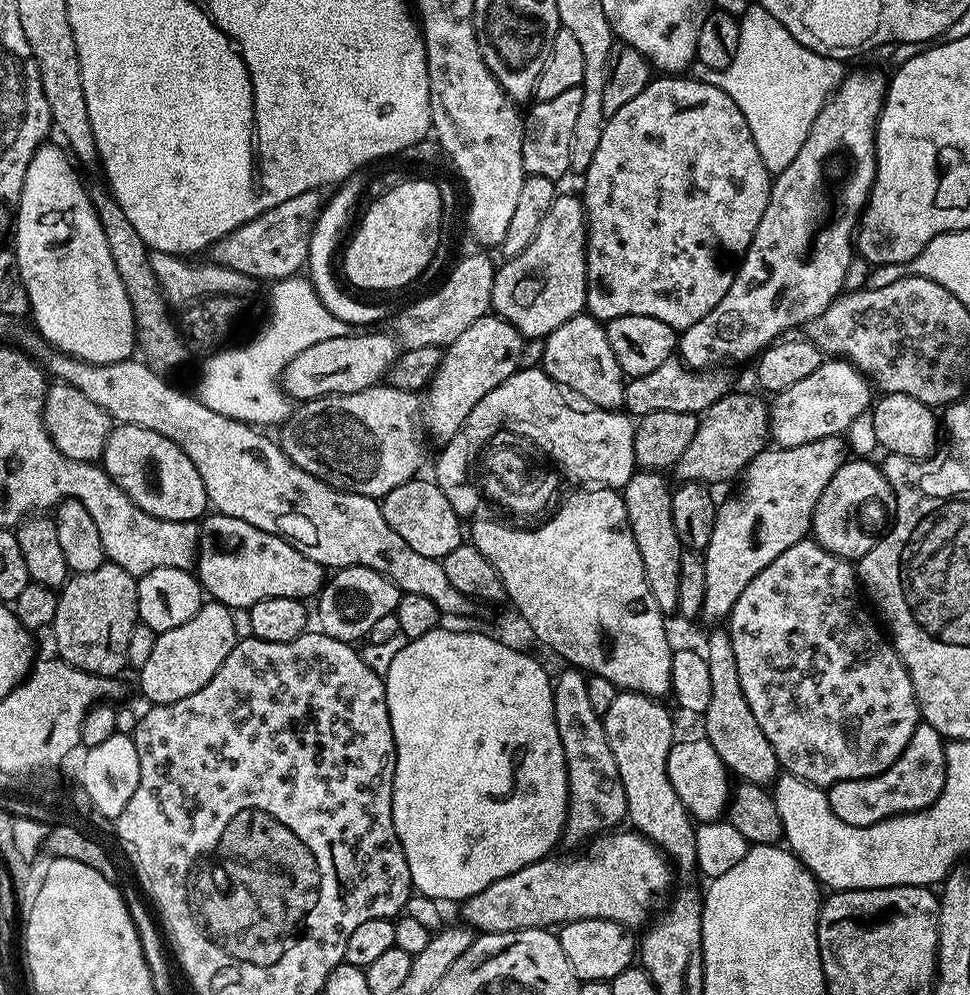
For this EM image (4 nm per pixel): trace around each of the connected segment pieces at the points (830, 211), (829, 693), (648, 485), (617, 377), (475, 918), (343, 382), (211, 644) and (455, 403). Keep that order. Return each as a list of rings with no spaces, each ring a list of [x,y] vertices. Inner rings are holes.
[[[864,68],[849,76],[847,73],[828,97],[810,126],[806,142],[802,142],[802,150],[798,150],[798,158],[773,179],[766,214],[762,214],[762,222],[758,222],[758,230],[754,230],[754,238],[744,251],[730,290],[726,290],[722,302],[706,318],[698,318],[694,326],[679,333],[678,356],[689,368],[712,370],[724,366],[727,360],[751,361],[769,344],[791,333],[788,332],[791,328],[799,329],[822,314],[845,291],[844,279],[852,256],[854,260],[854,237],[860,213],[868,203],[876,177],[876,120],[887,92],[886,76]]]
[[[805,538],[790,546],[790,550],[782,550],[782,554],[778,554],[778,558],[770,562],[770,566],[766,566],[749,582],[738,600],[734,602],[732,612],[726,621],[726,631],[734,646],[734,662],[738,664],[738,682],[742,686],[742,694],[754,718],[758,718],[758,726],[762,726],[762,734],[766,734],[766,738],[772,743],[779,767],[785,773],[805,780],[806,783],[815,784],[820,789],[827,789],[843,780],[861,780],[883,772],[906,750],[917,724],[922,720],[908,672],[891,647],[886,646],[885,637],[877,621],[875,619],[872,621],[868,617],[869,609],[860,608],[860,596],[862,600],[855,567],[841,556],[827,552],[815,540]]]
[[[637,470],[630,478],[630,482],[626,482],[626,486],[622,490],[624,497],[624,505],[626,506],[626,514],[630,522],[630,530],[634,534],[634,542],[638,542],[638,554],[642,554],[642,570],[646,570],[646,582],[650,586],[650,594],[654,594],[654,602],[658,604],[658,610],[665,614],[676,612],[678,606],[678,566],[680,565],[680,553],[682,551],[678,542],[678,534],[674,534],[674,514],[672,513],[672,494],[674,491],[673,485],[668,485],[668,480],[663,471],[660,470]]]
[[[587,314],[575,316],[570,322],[562,322],[543,341],[539,367],[549,378],[562,386],[570,386],[570,390],[590,398],[600,408],[616,410],[623,405],[626,377],[618,366],[618,358],[614,358],[614,350],[610,350],[608,329],[601,321]]]
[[[613,830],[587,841],[588,852],[582,853],[581,856],[564,856],[561,860],[545,858],[528,864],[506,878],[498,878],[498,882],[486,886],[486,890],[463,901],[463,923],[480,934],[517,932],[527,928],[552,930],[575,920],[609,920],[618,922],[629,930],[637,930],[636,928],[640,927],[643,929],[653,919],[657,911],[656,903],[669,895],[673,887],[674,868],[668,857],[645,836],[635,830],[624,831]]]
[[[374,330],[357,331],[360,332],[357,336],[349,334],[342,338],[326,338],[326,342],[314,342],[314,346],[302,350],[302,354],[298,354],[298,358],[284,368],[283,391],[293,401],[303,402],[316,400],[320,396],[354,394],[381,383],[397,360],[398,341],[387,331],[370,331]]]
[[[204,602],[190,622],[182,622],[182,626],[174,626],[174,630],[157,635],[149,661],[138,670],[140,692],[149,700],[149,705],[169,704],[190,698],[190,694],[202,690],[202,686],[206,686],[206,682],[218,674],[222,662],[226,662],[237,642],[232,611],[224,604]]]
[[[489,314],[478,318],[467,330],[462,330],[462,334],[458,334],[458,338],[454,338],[454,342],[443,349],[441,364],[426,388],[428,400],[426,396],[426,403],[422,408],[423,423],[429,424],[429,428],[426,428],[427,435],[431,439],[433,436],[438,442],[437,445],[448,444],[450,438],[454,438],[454,434],[458,434],[458,430],[464,425],[466,418],[470,418],[470,410],[474,410],[474,406],[478,406],[478,402],[482,402],[482,398],[486,398],[486,394],[490,394],[490,390],[502,386],[502,382],[506,382],[506,378],[510,378],[518,371],[525,343],[520,331],[514,326],[510,326],[510,322],[506,322],[495,314]]]

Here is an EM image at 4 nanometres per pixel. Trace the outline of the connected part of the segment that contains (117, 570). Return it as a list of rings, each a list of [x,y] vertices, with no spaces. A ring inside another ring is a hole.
[[[105,562],[102,566],[98,566],[98,570],[90,570],[73,575],[63,588],[59,589],[57,602],[57,612],[54,614],[53,622],[50,627],[50,633],[56,639],[56,648],[59,659],[65,660],[68,664],[73,664],[75,668],[81,668],[84,672],[93,672],[96,676],[119,677],[120,671],[125,671],[128,659],[126,658],[126,646],[130,646],[130,634],[134,634],[134,626],[138,623],[136,611],[138,610],[138,594],[136,593],[137,577],[131,576],[126,570],[122,570],[122,566]]]

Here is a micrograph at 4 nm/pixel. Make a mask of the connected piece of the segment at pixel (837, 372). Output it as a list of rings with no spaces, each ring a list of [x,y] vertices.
[[[828,358],[802,382],[775,393],[770,404],[770,436],[779,447],[793,448],[818,438],[847,433],[851,423],[869,411],[873,403],[873,385],[868,377],[845,358]]]

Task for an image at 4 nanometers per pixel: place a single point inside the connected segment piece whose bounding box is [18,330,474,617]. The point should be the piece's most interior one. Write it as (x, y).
(247, 475)

